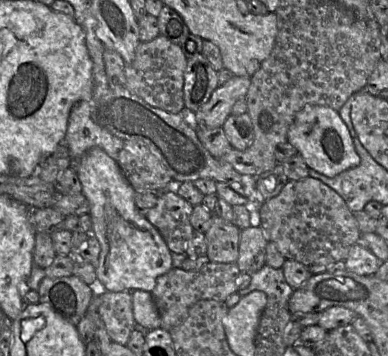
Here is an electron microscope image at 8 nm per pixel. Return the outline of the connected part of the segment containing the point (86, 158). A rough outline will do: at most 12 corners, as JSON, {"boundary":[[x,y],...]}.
{"boundary":[[99,147],[76,160],[98,281],[151,292],[172,252]]}

